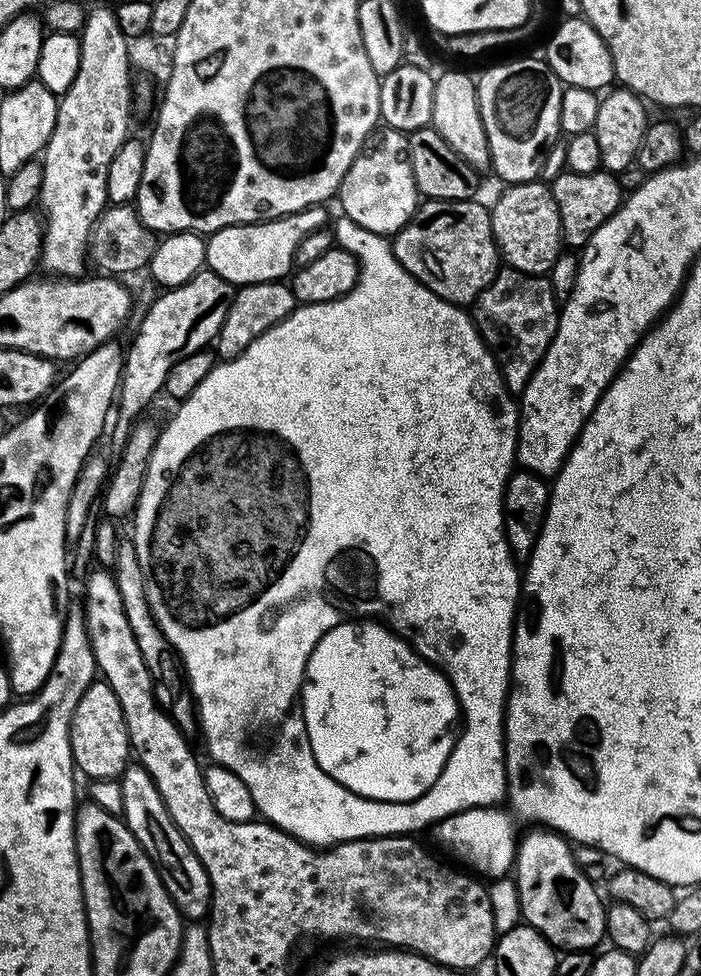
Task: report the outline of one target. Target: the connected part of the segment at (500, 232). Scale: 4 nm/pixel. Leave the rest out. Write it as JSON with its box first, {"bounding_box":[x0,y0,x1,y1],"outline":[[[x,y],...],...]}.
{"bounding_box":[490,179,562,276],"outline":[[[534,179],[525,184],[507,185],[503,189],[505,192],[497,198],[496,205],[490,208],[496,250],[503,263],[531,276],[551,273],[562,251],[558,202],[554,202],[551,187],[540,183],[539,179]]]}

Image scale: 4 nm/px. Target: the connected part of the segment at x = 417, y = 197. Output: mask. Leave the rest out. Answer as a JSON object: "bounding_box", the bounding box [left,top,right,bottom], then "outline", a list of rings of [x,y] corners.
{"bounding_box":[338,130,422,238],"outline":[[[392,130],[387,133],[388,144],[397,148],[396,161],[380,160],[384,152],[376,148],[372,156],[376,160],[367,160],[367,155],[356,157],[356,163],[350,166],[343,184],[340,185],[338,201],[344,209],[343,215],[349,216],[358,226],[374,234],[388,238],[405,228],[415,214],[422,197],[416,188],[412,163],[408,160],[408,141],[401,133]]]}

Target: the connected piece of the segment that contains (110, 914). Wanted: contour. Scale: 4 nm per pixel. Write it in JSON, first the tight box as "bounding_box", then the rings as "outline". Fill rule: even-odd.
{"bounding_box":[76,803,182,952],"outline":[[[81,803],[76,810],[76,859],[80,862],[80,885],[84,891],[88,928],[114,930],[114,938],[128,938],[122,942],[122,946],[126,946],[130,952],[138,946],[140,938],[182,938],[180,912],[162,886],[156,867],[121,817],[106,814],[106,810],[97,804]]]}

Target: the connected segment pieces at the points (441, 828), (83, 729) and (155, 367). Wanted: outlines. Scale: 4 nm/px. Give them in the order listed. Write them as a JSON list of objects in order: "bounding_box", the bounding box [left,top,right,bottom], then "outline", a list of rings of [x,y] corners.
[{"bounding_box":[434,806,518,877],"outline":[[[500,806],[468,808],[465,812],[456,812],[445,820],[438,820],[434,825],[436,840],[442,847],[449,848],[465,864],[465,869],[473,868],[468,870],[481,872],[476,873],[481,877],[504,876],[507,872],[509,875],[516,862],[518,835],[511,818],[502,809]]]},{"bounding_box":[68,678,129,781],"outline":[[[103,678],[93,680],[92,685],[82,694],[78,706],[72,712],[72,722],[68,726],[68,744],[72,748],[72,762],[88,775],[89,781],[119,780],[124,769],[129,767],[128,727],[122,714],[122,706]]]},{"bounding_box":[118,270,234,421],"outline":[[[201,270],[194,278],[177,288],[161,291],[161,296],[148,308],[132,345],[127,345],[124,374],[118,393],[118,412],[135,421],[136,416],[156,395],[164,392],[164,383],[182,358],[209,347],[226,318],[234,295],[233,285],[211,270]]]}]

